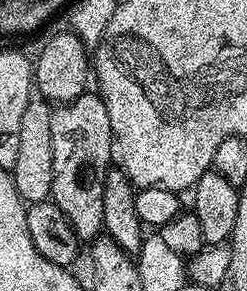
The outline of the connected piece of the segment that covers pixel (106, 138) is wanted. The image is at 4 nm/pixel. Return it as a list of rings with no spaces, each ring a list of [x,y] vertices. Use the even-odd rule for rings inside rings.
[[[87,90],[80,98],[54,108],[52,114],[52,190],[53,202],[64,210],[68,222],[72,222],[72,230],[79,241],[93,242],[103,235],[104,227],[104,178],[112,167],[112,157],[116,152],[114,131],[108,118],[106,103],[101,95]]]

